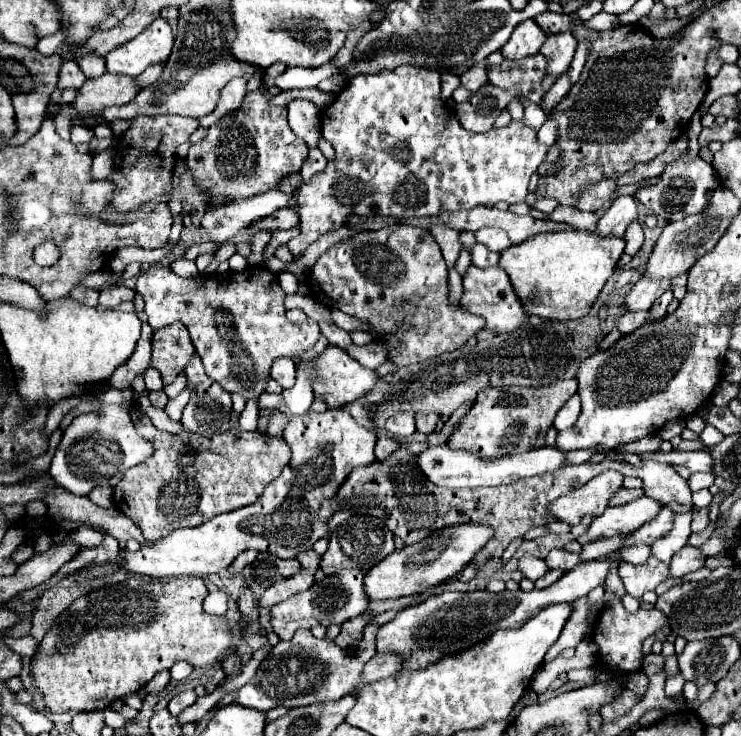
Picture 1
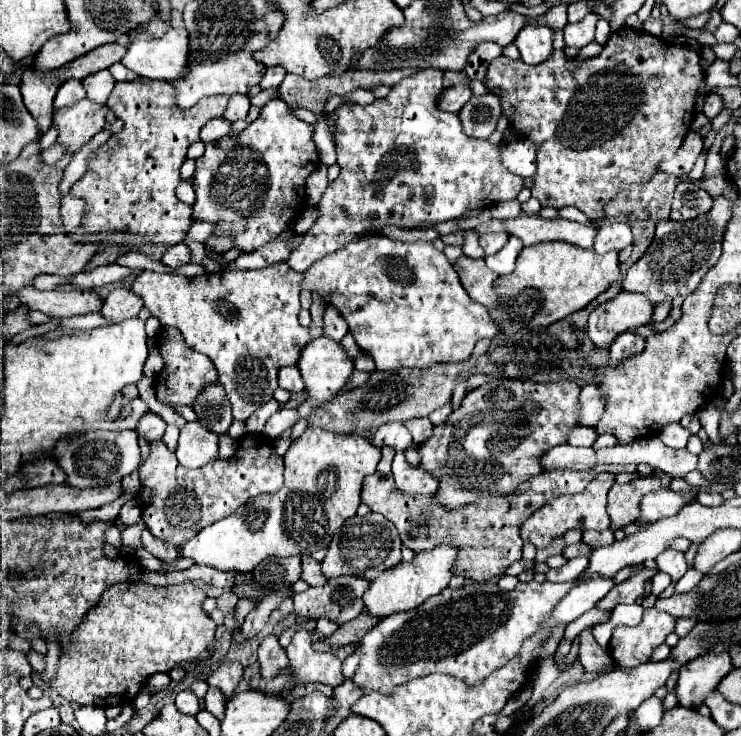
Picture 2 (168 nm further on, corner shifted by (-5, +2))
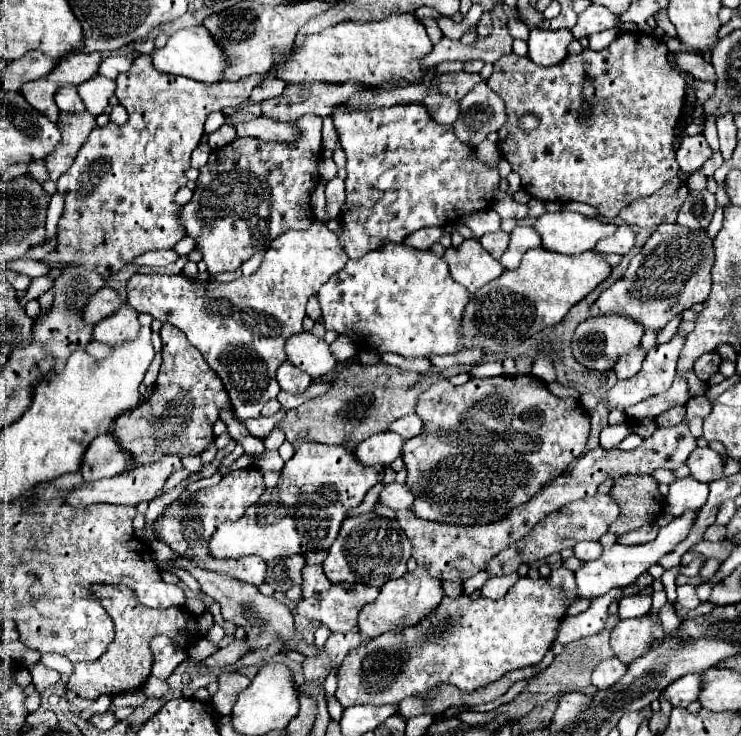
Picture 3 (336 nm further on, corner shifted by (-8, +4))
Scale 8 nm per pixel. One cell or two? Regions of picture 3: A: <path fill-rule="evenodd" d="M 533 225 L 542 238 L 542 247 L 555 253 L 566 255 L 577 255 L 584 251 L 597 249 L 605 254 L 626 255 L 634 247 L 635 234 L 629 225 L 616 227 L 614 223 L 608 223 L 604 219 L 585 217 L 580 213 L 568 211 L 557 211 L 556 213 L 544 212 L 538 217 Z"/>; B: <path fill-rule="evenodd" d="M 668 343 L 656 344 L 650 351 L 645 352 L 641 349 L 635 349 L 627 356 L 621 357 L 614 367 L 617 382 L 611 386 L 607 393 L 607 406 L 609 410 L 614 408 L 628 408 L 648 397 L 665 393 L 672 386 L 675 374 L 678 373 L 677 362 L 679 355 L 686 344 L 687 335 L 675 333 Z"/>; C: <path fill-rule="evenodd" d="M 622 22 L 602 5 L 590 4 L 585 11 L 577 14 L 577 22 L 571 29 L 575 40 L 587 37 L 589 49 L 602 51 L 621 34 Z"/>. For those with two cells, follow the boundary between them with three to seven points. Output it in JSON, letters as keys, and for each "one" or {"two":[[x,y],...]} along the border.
{"A":{"two":[[618,227],[612,234],[602,238],[595,245],[595,248]]},"B":{"two":[[646,352],[640,368],[633,376],[617,380]]},"C":{"two":[[619,29],[617,27],[610,27],[590,34],[587,37]]}}

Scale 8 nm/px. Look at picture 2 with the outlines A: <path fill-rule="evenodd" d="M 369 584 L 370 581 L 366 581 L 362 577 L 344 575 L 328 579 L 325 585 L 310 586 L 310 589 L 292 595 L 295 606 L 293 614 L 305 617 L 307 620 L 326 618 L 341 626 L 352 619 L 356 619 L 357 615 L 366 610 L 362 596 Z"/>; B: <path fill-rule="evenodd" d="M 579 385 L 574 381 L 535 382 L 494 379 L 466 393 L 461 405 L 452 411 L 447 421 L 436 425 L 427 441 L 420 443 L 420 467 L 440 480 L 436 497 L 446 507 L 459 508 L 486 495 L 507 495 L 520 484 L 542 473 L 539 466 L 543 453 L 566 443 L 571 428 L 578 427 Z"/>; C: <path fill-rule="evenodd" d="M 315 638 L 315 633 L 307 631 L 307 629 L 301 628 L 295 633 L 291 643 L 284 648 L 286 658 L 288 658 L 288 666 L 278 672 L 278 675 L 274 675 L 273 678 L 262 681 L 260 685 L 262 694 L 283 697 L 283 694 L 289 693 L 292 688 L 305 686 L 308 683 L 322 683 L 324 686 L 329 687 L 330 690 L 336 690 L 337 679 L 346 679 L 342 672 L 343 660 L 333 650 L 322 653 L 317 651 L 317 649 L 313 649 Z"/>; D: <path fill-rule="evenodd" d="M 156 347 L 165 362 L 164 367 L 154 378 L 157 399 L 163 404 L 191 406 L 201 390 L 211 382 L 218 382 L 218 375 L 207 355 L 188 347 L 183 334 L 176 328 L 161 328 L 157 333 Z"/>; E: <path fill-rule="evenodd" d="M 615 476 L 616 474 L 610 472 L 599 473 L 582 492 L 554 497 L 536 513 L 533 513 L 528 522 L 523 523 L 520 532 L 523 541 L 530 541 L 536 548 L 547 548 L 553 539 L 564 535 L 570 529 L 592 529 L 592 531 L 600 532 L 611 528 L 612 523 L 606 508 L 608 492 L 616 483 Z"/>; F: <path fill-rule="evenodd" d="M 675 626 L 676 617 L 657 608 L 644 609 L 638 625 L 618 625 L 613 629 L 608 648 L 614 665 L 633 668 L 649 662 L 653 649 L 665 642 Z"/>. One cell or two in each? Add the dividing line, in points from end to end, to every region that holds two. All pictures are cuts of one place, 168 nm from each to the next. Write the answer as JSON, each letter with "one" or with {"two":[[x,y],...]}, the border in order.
{"A":"one","B":"one","C":"one","D":"one","E":"one","F":"one"}

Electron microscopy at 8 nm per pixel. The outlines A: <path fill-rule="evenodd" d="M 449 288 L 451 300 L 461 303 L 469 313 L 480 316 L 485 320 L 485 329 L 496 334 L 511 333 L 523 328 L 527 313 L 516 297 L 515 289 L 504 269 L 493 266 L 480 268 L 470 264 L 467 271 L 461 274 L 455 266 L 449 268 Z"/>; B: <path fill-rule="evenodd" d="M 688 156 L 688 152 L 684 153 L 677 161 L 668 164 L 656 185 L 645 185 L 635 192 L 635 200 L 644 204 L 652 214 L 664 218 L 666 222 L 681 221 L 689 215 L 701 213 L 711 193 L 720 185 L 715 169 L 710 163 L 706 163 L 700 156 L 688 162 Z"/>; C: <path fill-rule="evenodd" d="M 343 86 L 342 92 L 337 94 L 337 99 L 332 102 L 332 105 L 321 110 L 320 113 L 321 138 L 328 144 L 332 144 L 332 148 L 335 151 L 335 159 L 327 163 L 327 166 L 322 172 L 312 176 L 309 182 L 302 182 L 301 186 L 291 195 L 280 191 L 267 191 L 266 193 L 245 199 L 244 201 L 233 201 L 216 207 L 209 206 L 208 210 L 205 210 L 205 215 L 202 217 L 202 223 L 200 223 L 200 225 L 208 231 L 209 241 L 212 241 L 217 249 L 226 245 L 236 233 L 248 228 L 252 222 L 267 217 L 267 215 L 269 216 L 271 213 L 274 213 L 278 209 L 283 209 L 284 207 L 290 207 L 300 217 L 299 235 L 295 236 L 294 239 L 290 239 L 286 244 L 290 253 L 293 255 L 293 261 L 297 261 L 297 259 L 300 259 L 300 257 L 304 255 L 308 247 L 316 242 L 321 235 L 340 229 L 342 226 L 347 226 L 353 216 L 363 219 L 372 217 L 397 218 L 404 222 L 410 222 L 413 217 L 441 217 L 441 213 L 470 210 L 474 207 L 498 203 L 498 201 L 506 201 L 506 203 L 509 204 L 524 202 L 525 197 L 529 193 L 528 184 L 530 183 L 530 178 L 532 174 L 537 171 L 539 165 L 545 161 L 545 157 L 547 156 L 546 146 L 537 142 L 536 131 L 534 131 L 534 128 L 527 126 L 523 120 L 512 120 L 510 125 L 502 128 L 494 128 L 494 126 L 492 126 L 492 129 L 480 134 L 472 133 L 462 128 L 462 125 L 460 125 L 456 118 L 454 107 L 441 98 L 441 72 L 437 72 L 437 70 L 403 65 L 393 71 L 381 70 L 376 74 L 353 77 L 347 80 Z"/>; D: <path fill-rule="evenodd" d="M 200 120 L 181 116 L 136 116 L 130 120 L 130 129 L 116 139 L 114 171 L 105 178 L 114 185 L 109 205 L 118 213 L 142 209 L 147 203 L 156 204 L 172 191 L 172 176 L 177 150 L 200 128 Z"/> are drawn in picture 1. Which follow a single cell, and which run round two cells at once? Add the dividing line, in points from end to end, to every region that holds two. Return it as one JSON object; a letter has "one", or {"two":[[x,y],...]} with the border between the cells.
{"A":{"two":[[463,274],[462,292],[459,302]]},"B":"one","C":"one","D":"one"}

